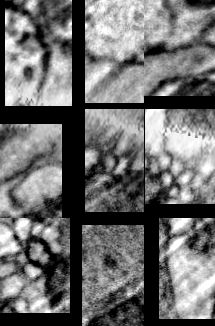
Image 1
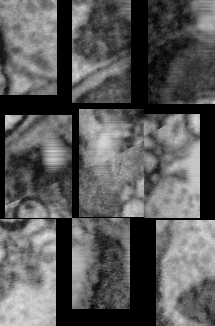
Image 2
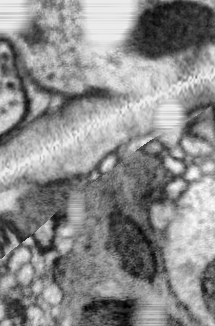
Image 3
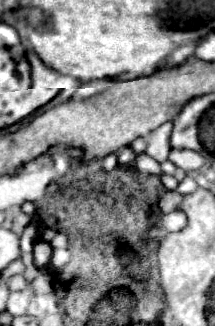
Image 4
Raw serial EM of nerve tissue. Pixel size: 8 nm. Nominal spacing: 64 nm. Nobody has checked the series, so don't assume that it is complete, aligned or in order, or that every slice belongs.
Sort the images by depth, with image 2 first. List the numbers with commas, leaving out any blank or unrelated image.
2, 3, 4, 1

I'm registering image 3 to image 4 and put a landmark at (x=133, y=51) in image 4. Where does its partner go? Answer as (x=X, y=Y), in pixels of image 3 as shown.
(x=132, y=63)

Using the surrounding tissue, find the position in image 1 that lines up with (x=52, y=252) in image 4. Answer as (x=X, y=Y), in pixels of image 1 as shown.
(x=44, y=241)

